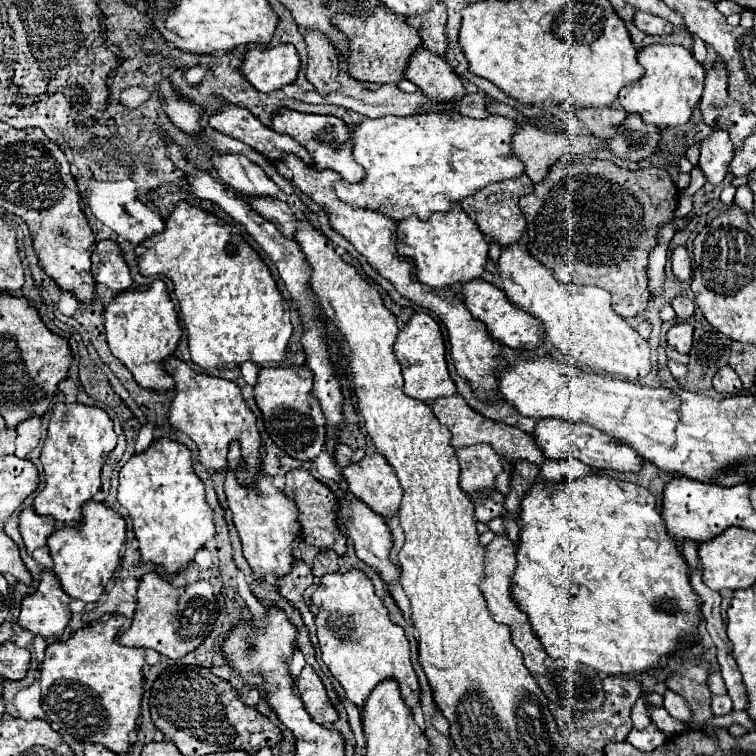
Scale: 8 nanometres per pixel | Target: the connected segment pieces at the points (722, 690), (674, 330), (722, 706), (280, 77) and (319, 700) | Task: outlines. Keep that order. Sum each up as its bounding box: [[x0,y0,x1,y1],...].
[[708,672,726,694],[666,322,692,354],[712,696,732,716],[242,44,300,92],[296,664,338,726]]

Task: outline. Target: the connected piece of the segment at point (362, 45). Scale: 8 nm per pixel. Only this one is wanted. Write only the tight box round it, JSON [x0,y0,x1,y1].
[334,6,422,84]

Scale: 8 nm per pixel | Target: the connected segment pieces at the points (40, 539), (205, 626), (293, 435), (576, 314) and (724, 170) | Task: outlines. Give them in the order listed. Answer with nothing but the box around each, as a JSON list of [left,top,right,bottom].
[[18,508,54,554],[120,572,216,658],[254,366,324,462],[498,244,650,380],[700,130,734,186]]

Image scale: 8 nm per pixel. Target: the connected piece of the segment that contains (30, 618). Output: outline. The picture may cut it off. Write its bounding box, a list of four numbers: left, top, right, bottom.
[20,570,70,638]

